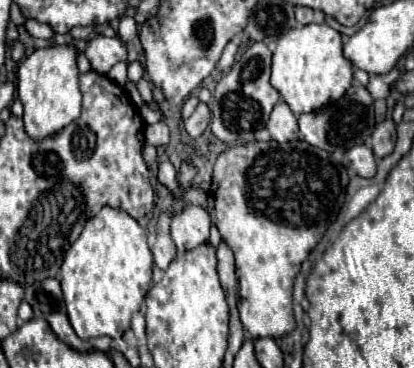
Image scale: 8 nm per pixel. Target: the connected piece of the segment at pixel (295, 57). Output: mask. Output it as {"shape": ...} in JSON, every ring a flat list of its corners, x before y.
{"shape":[[299,25,277,41,277,49,273,53,271,85,279,91,283,101,297,117,341,99,341,95,351,87,351,81,353,67,343,57,341,35,329,25]]}

